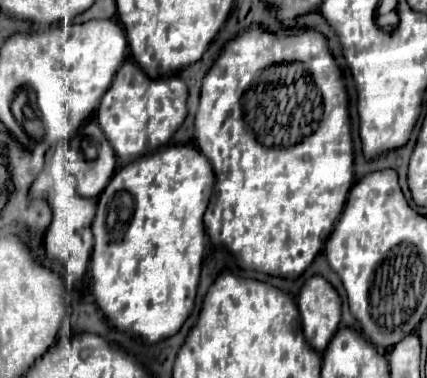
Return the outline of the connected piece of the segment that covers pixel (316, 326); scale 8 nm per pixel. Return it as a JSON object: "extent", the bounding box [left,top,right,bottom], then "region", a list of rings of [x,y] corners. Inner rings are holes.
{"extent":[297,276,341,352],"region":[[[313,276],[303,284],[297,306],[307,342],[323,352],[341,322],[341,298],[337,290],[323,276]]]}

